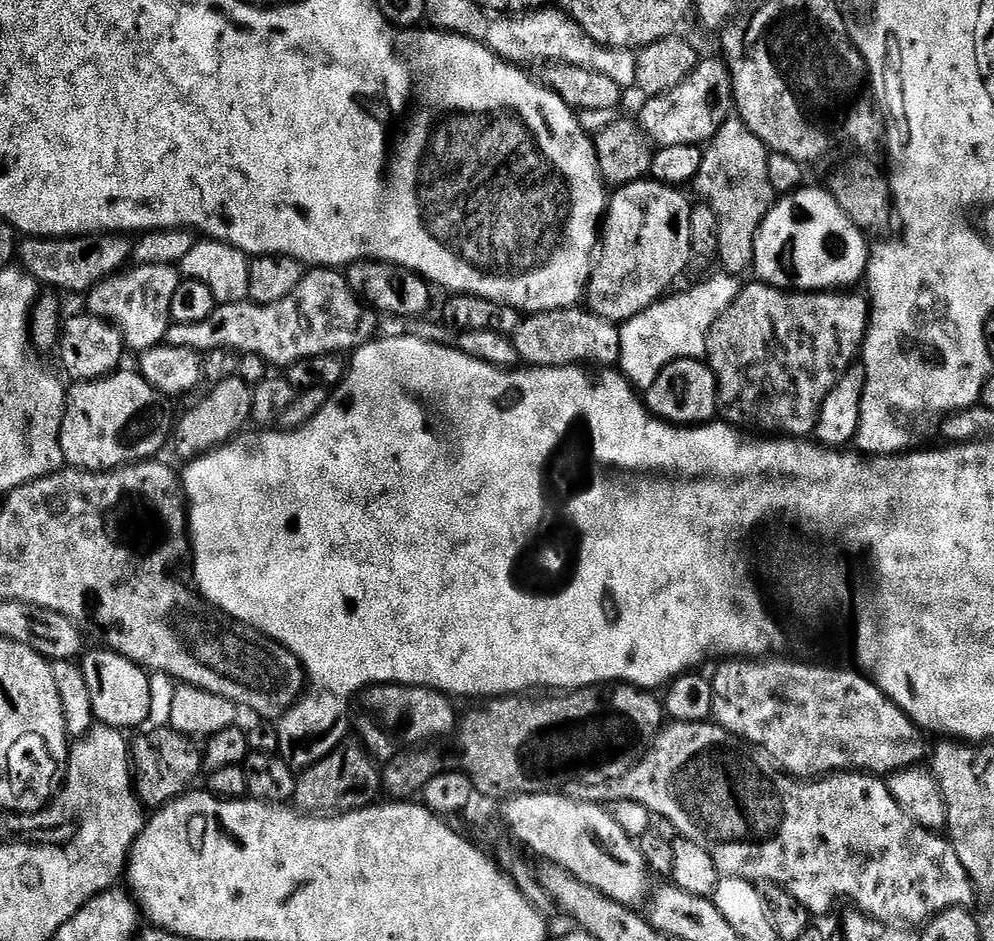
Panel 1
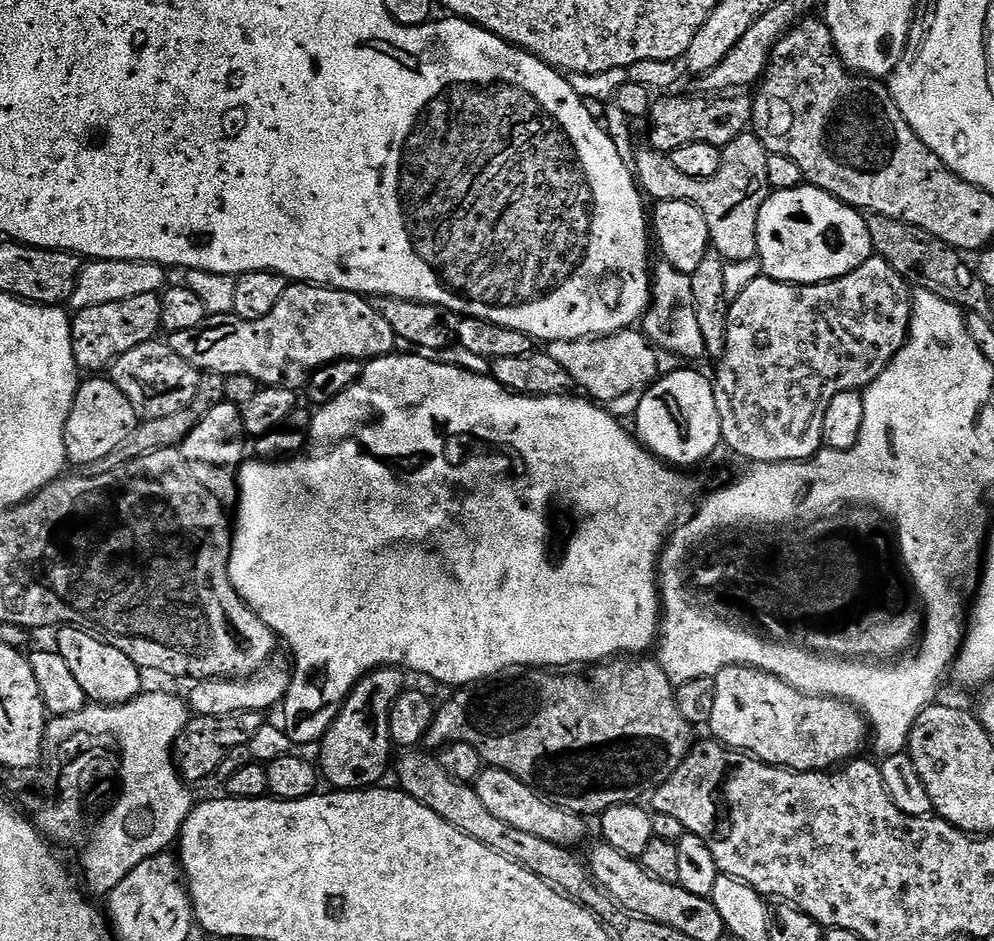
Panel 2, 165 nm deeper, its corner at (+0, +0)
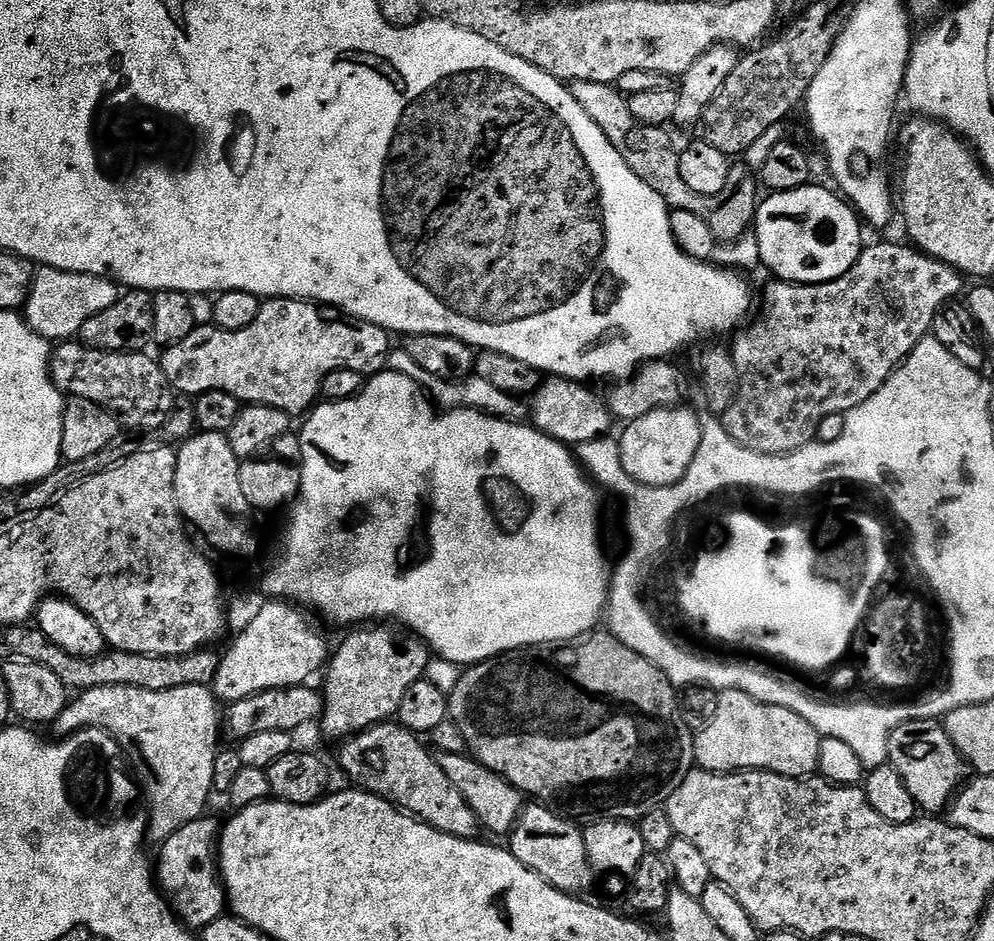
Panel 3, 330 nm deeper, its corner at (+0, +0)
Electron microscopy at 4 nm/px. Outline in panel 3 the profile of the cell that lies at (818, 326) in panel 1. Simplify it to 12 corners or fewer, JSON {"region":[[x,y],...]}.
{"region":[[904,244],[765,286],[730,344],[734,442],[813,443],[966,280]]}

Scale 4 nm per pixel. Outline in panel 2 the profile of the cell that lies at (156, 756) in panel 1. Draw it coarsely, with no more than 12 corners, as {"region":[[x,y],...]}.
{"region":[[265,713],[193,715],[172,747],[186,782],[215,777],[247,748]]}

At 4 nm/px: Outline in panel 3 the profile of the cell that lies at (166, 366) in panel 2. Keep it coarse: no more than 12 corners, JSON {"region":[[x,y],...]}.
{"region":[[82,342],[52,381],[125,429],[163,429],[174,389],[154,355]]}

